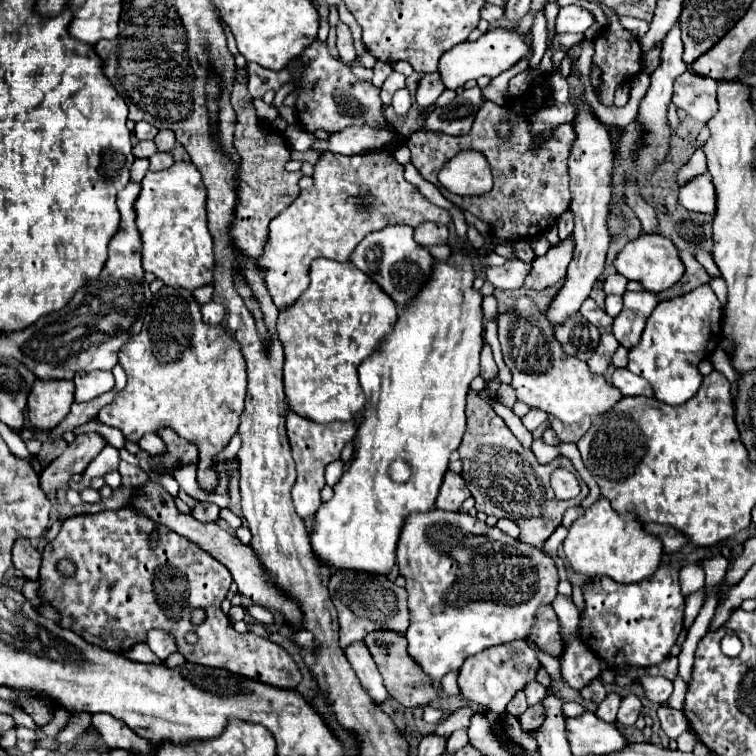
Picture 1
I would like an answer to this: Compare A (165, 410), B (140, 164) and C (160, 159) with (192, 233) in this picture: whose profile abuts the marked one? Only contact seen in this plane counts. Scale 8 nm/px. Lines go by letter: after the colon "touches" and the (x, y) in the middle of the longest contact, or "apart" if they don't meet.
A: touches (178, 288)
B: touches (144, 175)
C: touches (162, 169)

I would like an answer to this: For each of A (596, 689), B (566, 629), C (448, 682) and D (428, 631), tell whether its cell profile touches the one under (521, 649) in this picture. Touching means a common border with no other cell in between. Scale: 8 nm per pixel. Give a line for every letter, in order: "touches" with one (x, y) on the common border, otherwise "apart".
A: apart
B: apart
C: touches (457, 683)
D: touches (488, 648)

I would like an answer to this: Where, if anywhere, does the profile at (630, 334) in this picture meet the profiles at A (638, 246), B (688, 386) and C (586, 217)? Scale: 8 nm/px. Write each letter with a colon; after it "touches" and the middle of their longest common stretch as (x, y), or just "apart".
A: touches (651, 291)
B: touches (645, 326)
C: apart

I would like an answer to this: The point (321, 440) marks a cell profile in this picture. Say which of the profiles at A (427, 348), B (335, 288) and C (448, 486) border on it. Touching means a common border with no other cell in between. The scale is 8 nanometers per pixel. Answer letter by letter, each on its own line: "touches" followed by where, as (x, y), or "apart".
A: touches (357, 426)
B: touches (323, 422)
C: apart

